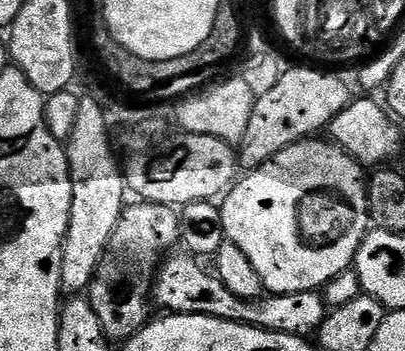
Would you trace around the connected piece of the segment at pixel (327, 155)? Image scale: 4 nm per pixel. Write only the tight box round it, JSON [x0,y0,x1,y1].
[221,139,371,295]

